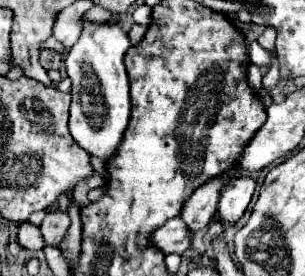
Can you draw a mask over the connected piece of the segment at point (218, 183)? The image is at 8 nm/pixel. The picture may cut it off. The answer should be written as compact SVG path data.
M226 175L224 179L212 179L208 183L204 183L202 187L198 187L192 197L184 203L182 209L182 221L186 223L190 233L196 233L200 229L204 229L208 225L208 221L212 219L212 215L216 213L216 203L218 203L218 193L220 187L226 183Z

